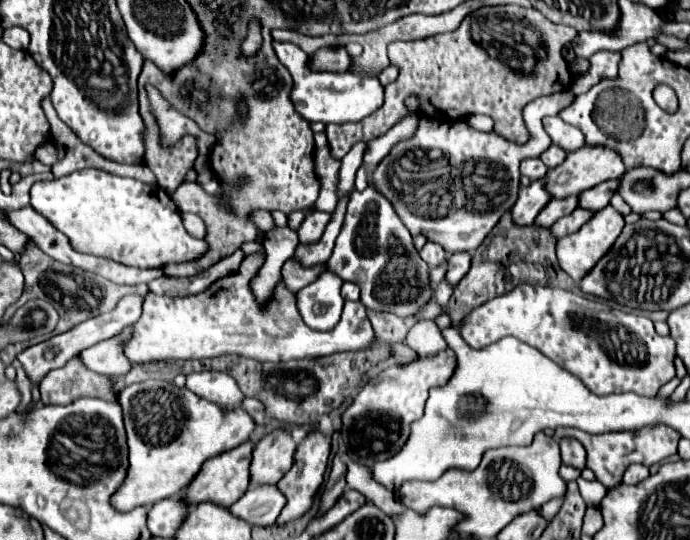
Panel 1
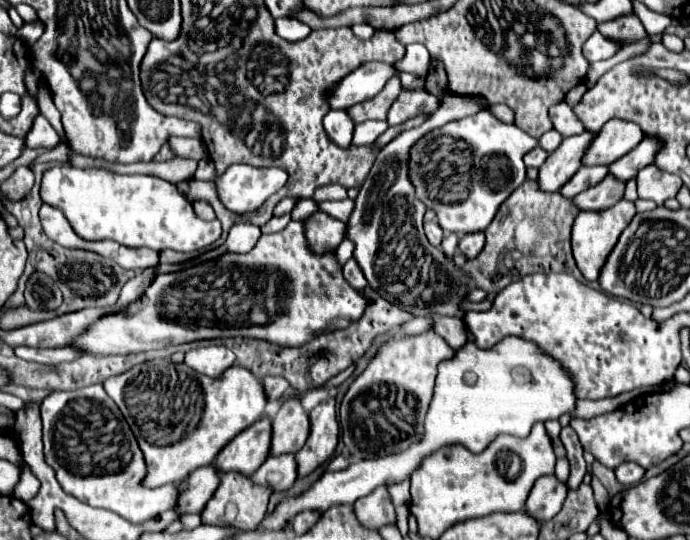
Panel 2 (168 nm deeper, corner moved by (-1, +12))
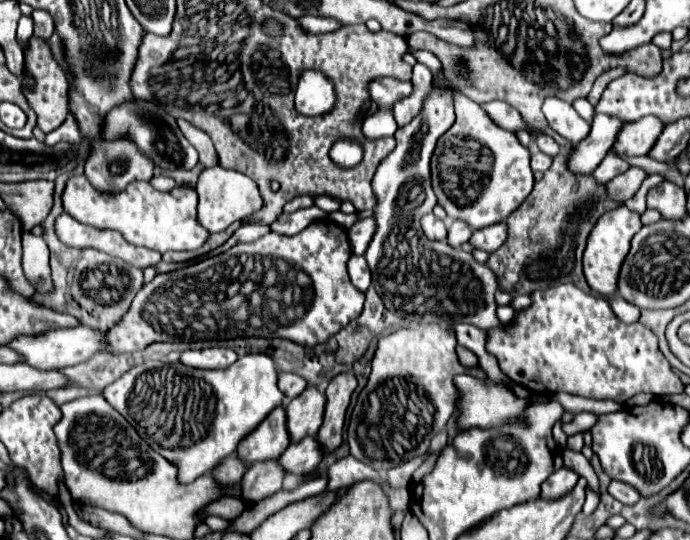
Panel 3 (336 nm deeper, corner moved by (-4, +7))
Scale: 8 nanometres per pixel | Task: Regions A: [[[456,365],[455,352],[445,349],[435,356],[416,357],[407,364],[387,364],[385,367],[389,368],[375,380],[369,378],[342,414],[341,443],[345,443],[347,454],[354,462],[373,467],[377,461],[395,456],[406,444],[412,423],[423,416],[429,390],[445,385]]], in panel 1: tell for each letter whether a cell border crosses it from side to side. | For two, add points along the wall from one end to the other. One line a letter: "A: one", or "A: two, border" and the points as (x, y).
A: one

